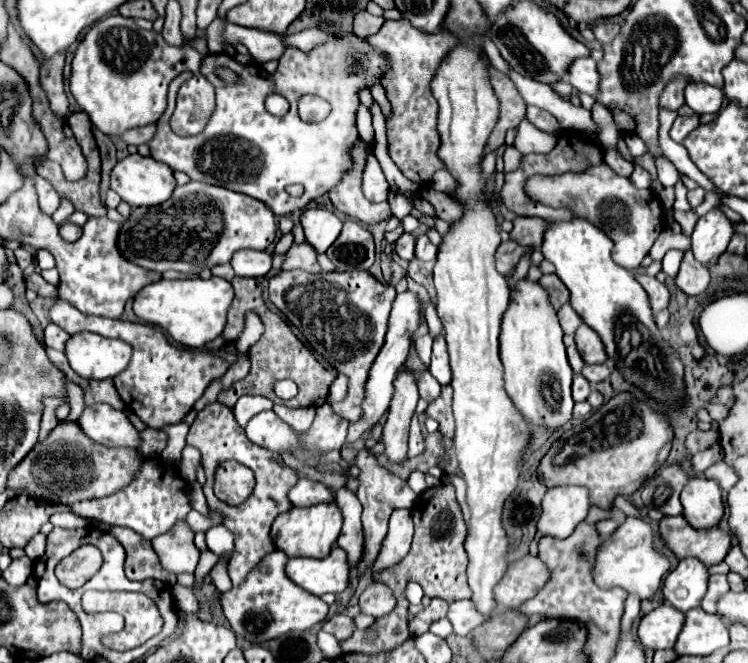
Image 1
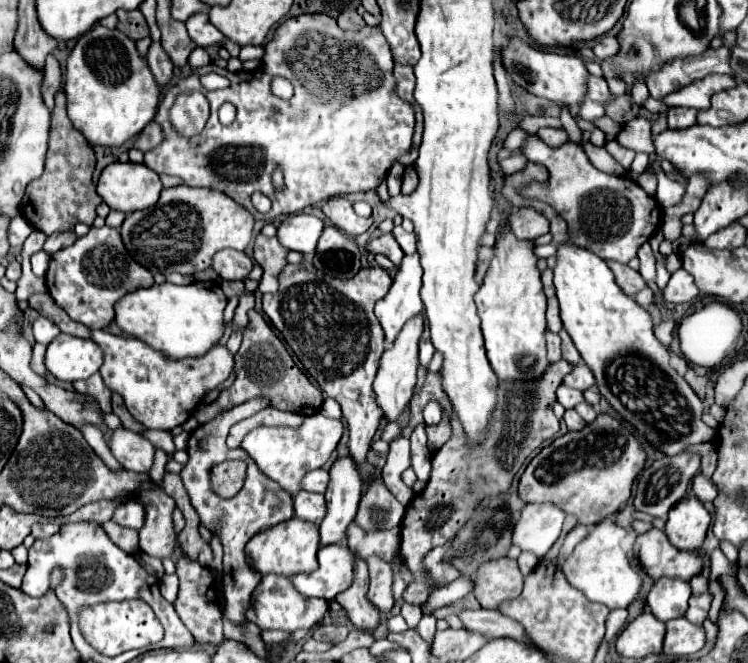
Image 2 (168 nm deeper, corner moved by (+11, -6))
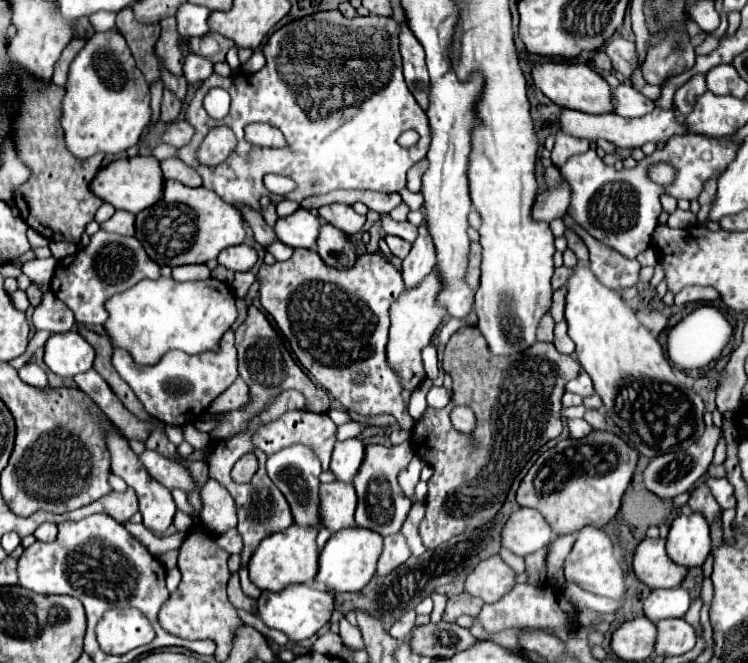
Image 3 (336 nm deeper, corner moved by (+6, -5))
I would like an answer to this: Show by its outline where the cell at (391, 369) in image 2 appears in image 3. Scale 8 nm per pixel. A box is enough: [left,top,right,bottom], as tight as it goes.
[386,272,446,390]

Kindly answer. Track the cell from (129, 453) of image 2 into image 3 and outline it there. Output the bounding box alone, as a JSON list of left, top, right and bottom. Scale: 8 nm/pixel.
[138,448,194,492]

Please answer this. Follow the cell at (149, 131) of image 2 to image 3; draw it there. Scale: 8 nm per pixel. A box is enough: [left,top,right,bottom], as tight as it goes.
[160,120,194,148]

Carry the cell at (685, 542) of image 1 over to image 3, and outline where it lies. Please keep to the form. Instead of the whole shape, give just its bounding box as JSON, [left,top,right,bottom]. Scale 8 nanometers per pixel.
[634,538,688,588]

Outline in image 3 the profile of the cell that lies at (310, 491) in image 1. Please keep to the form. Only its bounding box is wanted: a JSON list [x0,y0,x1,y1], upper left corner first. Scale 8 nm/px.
[320,484,356,532]

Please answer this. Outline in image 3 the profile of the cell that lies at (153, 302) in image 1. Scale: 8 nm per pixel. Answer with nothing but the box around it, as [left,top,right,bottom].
[104,278,236,364]

